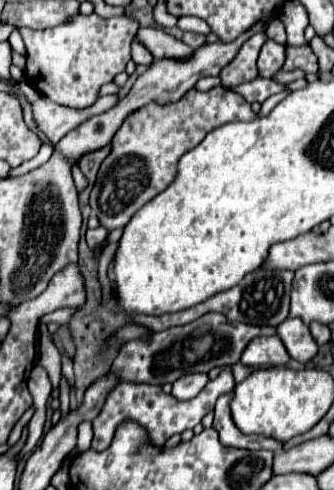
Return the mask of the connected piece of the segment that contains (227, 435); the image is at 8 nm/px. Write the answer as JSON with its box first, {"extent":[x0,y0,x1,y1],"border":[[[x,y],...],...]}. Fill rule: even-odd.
{"extent":[213,393,281,451],"border":[[[233,393],[221,395],[217,399],[217,405],[215,405],[213,427],[217,429],[217,433],[221,437],[221,443],[227,445],[227,447],[239,447],[239,449],[249,449],[249,451],[257,451],[257,449],[275,451],[275,449],[281,449],[279,441],[271,441],[269,437],[241,433],[237,429],[237,425],[233,423],[233,417],[231,417],[231,399],[233,399]]]}

